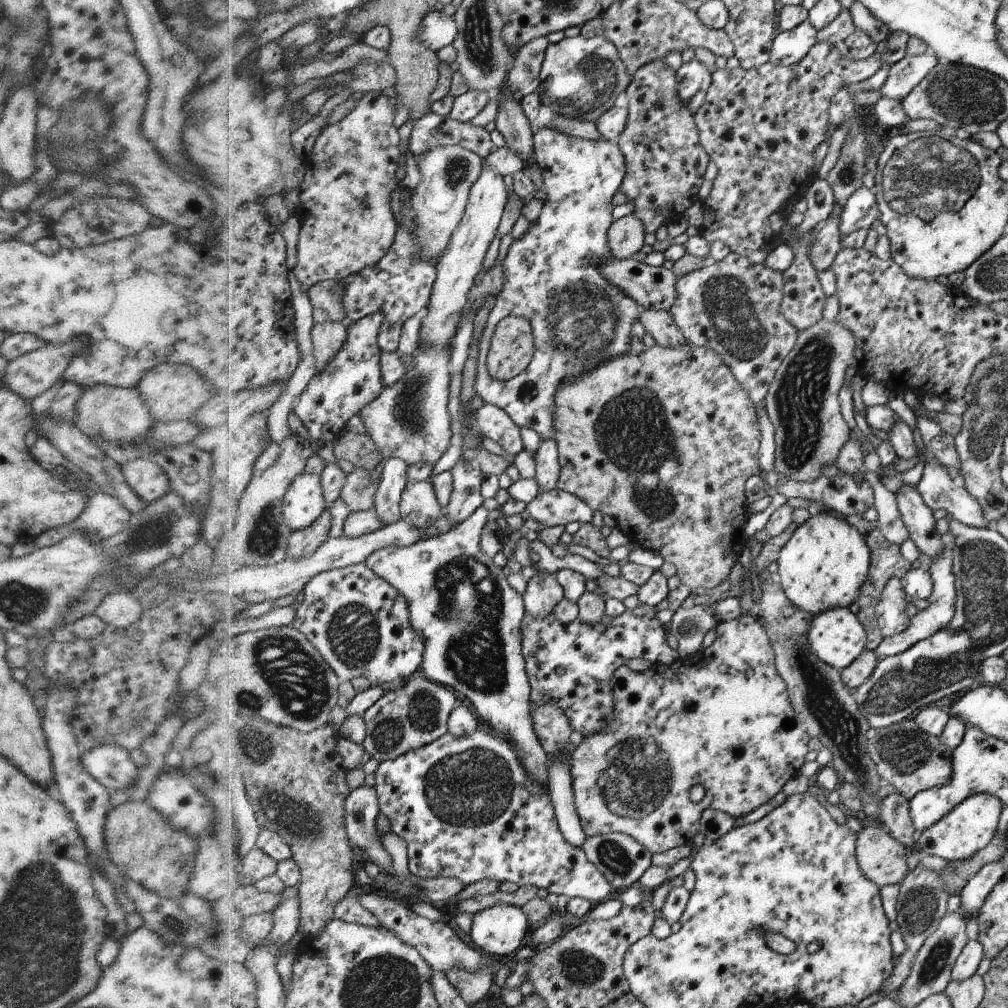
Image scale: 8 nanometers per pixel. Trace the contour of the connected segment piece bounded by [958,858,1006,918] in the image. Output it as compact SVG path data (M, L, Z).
M1003 858L990 862L958 892L961 895L959 912L964 918L974 917L980 912L992 890L1003 880L1005 872Z

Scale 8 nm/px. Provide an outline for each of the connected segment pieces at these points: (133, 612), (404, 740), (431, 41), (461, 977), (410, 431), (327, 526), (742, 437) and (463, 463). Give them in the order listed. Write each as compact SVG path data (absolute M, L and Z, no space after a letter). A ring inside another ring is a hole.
M120 591L105 597L93 615L97 615L107 626L127 628L143 612L140 600L136 600L130 591Z
M420 673L407 680L402 689L386 694L365 715L369 736L364 746L381 763L397 760L449 734L450 718L458 706L458 696L452 687L433 682Z
M433 10L421 27L420 41L422 46L438 52L446 46L454 46L459 35L459 23L455 16L450 16L443 11Z
M483 966L476 973L454 968L447 976L452 985L456 986L456 989L471 1006L489 996L494 978L493 970L488 966Z
M484 158L482 174L472 190L466 217L437 265L439 278L433 288L431 304L423 314L425 324L421 331L421 348L414 356L416 366L398 384L387 387L381 398L366 406L361 413L368 433L387 460L399 457L410 466L422 462L435 464L450 448L454 436L452 416L448 410L451 403L452 342L464 318L464 310L469 306L474 276L481 272L482 260L496 236L502 210L508 201L504 182L502 175L496 173Z
M329 508L326 513L308 529L296 531L289 545L289 558L315 554L329 539L334 516Z
M688 342L687 344L677 348L660 347L656 344L655 346L652 346L652 348L646 349L642 354L632 354L631 352L631 354L616 357L612 361L606 362L604 365L598 366L595 370L583 375L580 379L574 380L570 383L565 383L563 386L560 386L558 397L555 398L555 402L555 434L553 438L557 445L559 453L558 463L561 467L557 489L574 494L574 496L580 498L583 502L586 502L592 511L599 510L602 514L608 514L614 517L614 519L617 520L616 527L624 533L624 536L626 536L630 543L634 544L636 548L657 550L662 555L665 562L674 564L678 569L678 578L680 578L681 582L685 586L688 586L691 591L694 591L695 589L714 589L716 586L727 581L730 570L734 570L734 566L738 564L740 552L742 552L742 548L744 548L744 544L746 544L744 528L746 527L746 520L748 520L746 516L748 516L748 514L746 514L744 484L748 482L748 478L750 478L750 476L754 476L754 474L758 475L758 472L761 472L760 468L758 468L758 458L756 458L756 454L758 454L758 446L760 446L760 418L757 416L757 410L751 402L751 398L747 394L747 391L743 390L743 387L740 386L738 380L736 380L736 373L732 371L732 369L728 367L722 359L720 359L720 356L715 354L712 350L707 350L706 348L698 347Z
M461 457L452 468L455 479L455 490L449 508L449 516L453 523L464 523L472 514L483 507L485 499L481 496L483 473L468 457Z

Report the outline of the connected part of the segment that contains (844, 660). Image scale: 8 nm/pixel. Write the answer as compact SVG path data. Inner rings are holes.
M848 607L828 610L824 613L814 615L809 630L809 638L811 648L815 652L818 659L822 659L824 663L835 669L847 669L860 657L867 649L867 628L864 627L862 621L850 611Z

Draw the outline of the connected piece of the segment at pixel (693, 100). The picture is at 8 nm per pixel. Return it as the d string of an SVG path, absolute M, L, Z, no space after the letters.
M696 58L692 62L682 64L676 75L679 80L679 98L692 113L696 113L705 102L706 94L711 86L713 71Z

